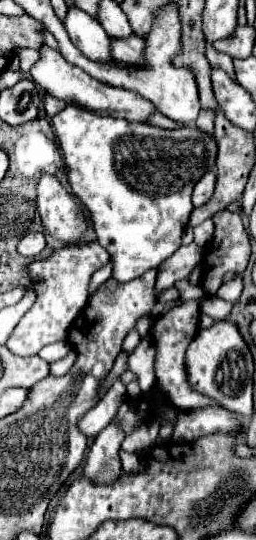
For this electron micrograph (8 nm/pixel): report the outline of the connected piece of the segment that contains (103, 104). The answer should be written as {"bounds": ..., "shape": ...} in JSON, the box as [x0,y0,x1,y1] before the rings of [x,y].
{"bounds":[30,45,156,121],"shape":[[[42,45],[38,49],[38,53],[40,53],[40,59],[30,69],[34,83],[38,83],[46,93],[54,95],[56,99],[62,99],[64,103],[74,103],[74,105],[86,107],[92,113],[108,115],[108,117],[116,117],[116,119],[126,119],[126,121],[146,121],[146,117],[156,111],[154,105],[148,103],[146,99],[142,99],[140,95],[134,95],[132,91],[110,87],[110,85],[104,85],[104,83],[92,79],[86,71],[68,63],[60,55],[60,51],[56,51],[48,45]]]}

